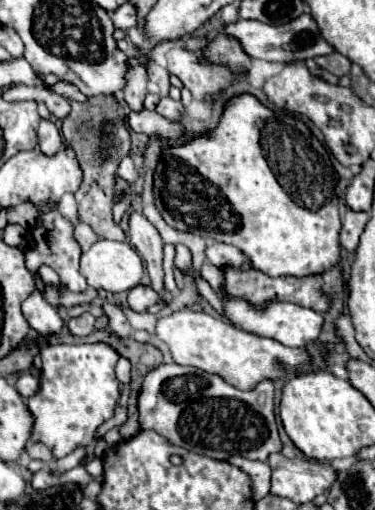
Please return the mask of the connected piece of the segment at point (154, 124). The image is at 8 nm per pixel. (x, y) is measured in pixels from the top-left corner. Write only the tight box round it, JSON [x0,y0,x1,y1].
[127,109,183,139]

